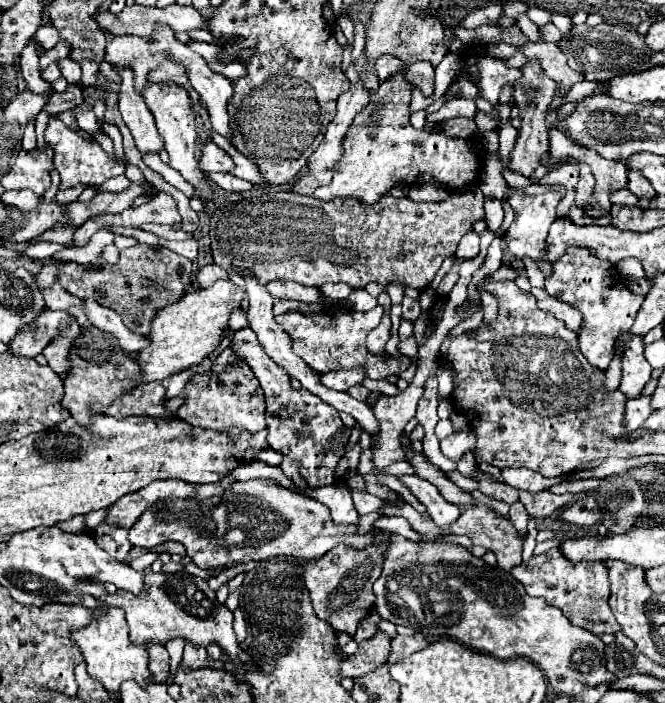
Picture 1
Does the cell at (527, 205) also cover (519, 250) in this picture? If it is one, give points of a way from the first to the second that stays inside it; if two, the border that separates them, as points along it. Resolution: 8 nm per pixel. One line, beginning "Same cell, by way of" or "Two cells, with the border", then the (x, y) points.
Same cell, by way of (525, 228)

